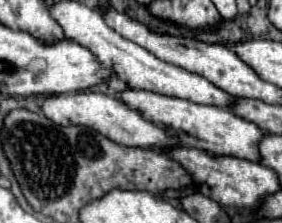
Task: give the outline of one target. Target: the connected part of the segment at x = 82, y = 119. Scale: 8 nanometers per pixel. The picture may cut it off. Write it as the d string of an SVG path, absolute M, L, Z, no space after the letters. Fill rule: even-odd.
M73 92L73 94L53 94L53 96L43 96L41 98L41 112L53 120L59 126L87 126L95 128L97 132L103 132L109 140L115 140L117 144L123 146L137 146L137 148L171 148L175 146L175 140L169 138L161 128L151 124L149 120L141 118L139 112L123 104L121 100L107 96L107 94L97 94L97 92Z

